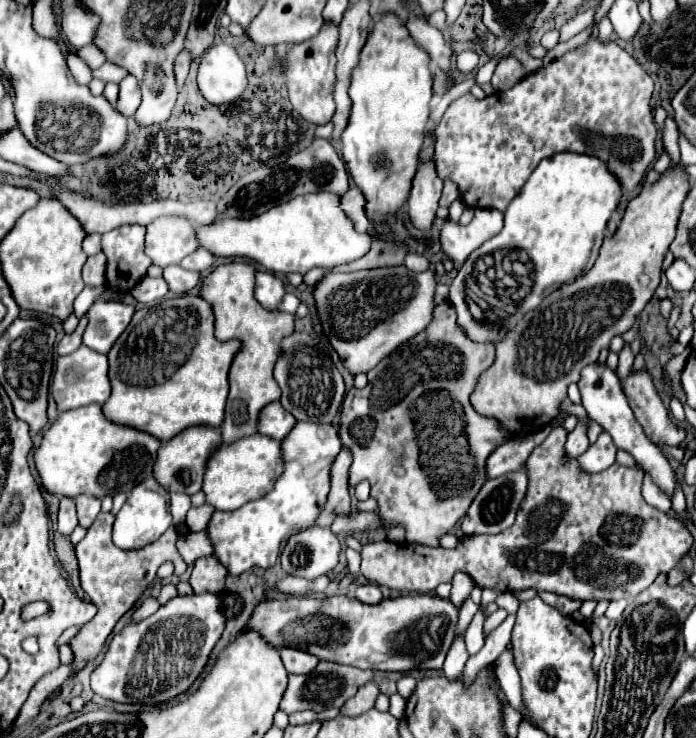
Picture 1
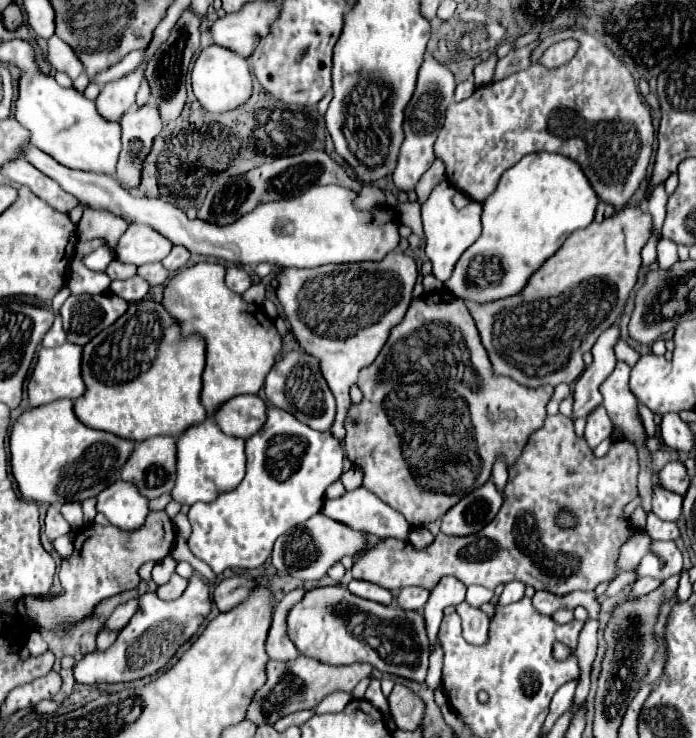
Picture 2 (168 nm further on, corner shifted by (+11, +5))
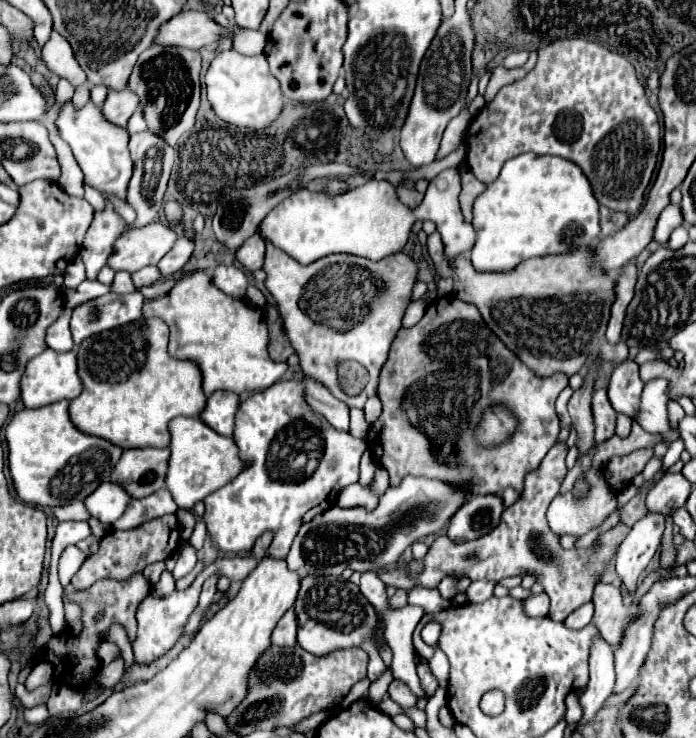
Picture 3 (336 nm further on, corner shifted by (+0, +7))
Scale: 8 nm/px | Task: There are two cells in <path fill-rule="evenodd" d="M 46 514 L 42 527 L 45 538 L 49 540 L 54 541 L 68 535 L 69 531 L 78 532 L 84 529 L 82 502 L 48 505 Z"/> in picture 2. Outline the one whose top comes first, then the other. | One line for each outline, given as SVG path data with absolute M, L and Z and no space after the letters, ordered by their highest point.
M82 502L79 503L65 503L59 506L63 519L71 525L71 529L74 532L84 529L84 516L82 509Z
M48 505L46 514L42 523L45 538L54 541L61 536L68 535L69 531L72 531L71 525L63 519L58 505Z

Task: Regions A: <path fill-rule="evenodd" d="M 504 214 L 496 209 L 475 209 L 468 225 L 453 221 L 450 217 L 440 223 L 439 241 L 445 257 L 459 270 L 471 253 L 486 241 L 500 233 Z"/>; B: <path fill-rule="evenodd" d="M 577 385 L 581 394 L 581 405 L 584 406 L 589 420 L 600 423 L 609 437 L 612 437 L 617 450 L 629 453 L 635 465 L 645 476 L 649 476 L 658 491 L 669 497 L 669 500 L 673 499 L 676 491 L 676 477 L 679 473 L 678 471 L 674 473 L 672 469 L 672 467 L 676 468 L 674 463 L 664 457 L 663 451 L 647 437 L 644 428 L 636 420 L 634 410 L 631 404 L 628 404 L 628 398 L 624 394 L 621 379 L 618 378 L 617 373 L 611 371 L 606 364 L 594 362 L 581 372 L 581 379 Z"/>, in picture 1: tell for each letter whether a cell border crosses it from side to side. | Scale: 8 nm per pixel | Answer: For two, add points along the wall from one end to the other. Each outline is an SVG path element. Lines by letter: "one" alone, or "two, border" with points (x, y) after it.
A: one
B: one

